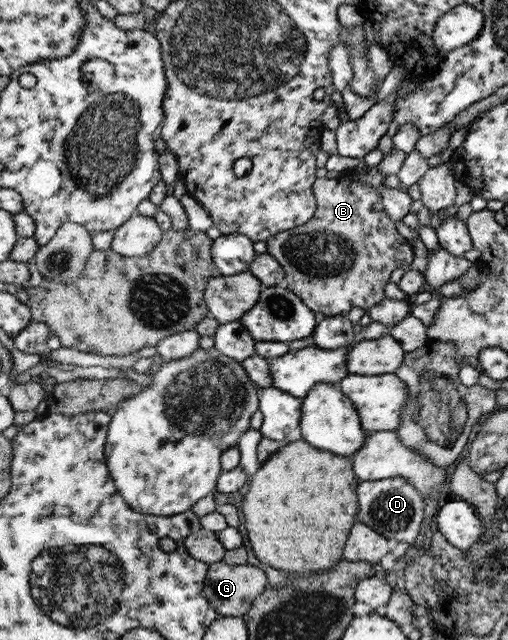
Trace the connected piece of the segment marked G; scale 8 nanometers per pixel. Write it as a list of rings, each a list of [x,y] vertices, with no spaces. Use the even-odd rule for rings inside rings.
[[[222,561],[208,564],[203,596],[220,616],[242,616],[253,604],[253,601],[269,585],[266,574],[256,566],[244,565],[232,566]]]

